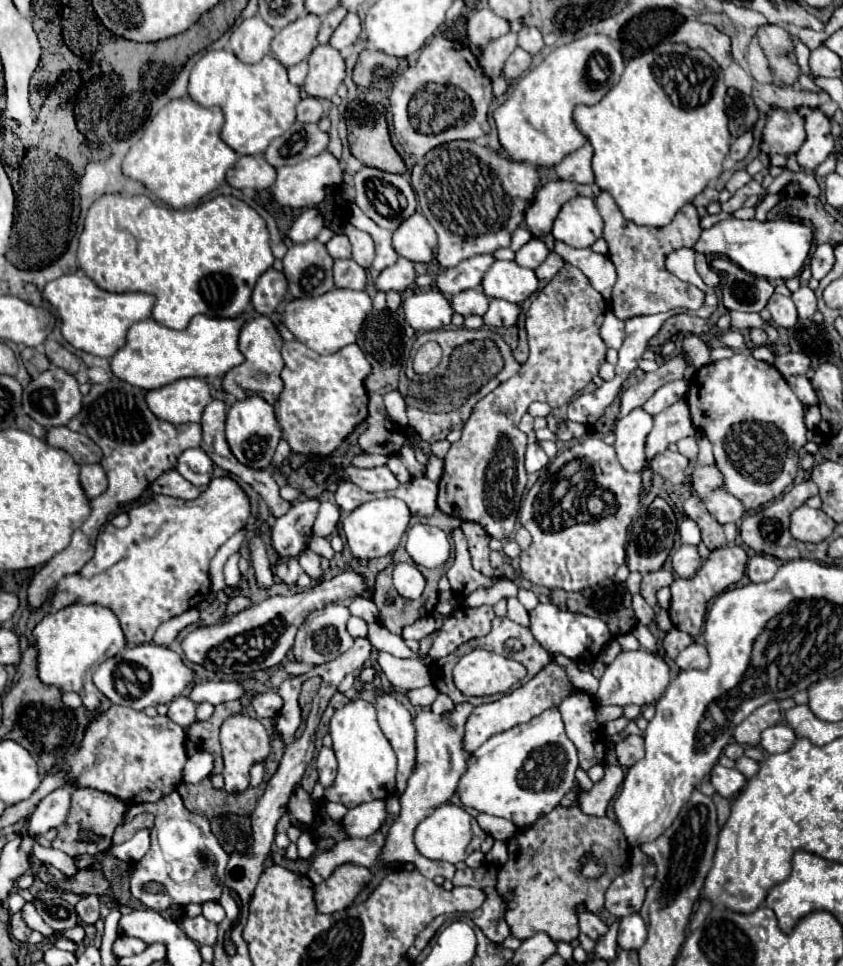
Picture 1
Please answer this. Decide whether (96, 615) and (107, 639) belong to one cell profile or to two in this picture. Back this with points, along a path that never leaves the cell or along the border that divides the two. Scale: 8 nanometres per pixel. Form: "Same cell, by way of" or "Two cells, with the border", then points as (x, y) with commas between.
Same cell, by way of (103, 627)

